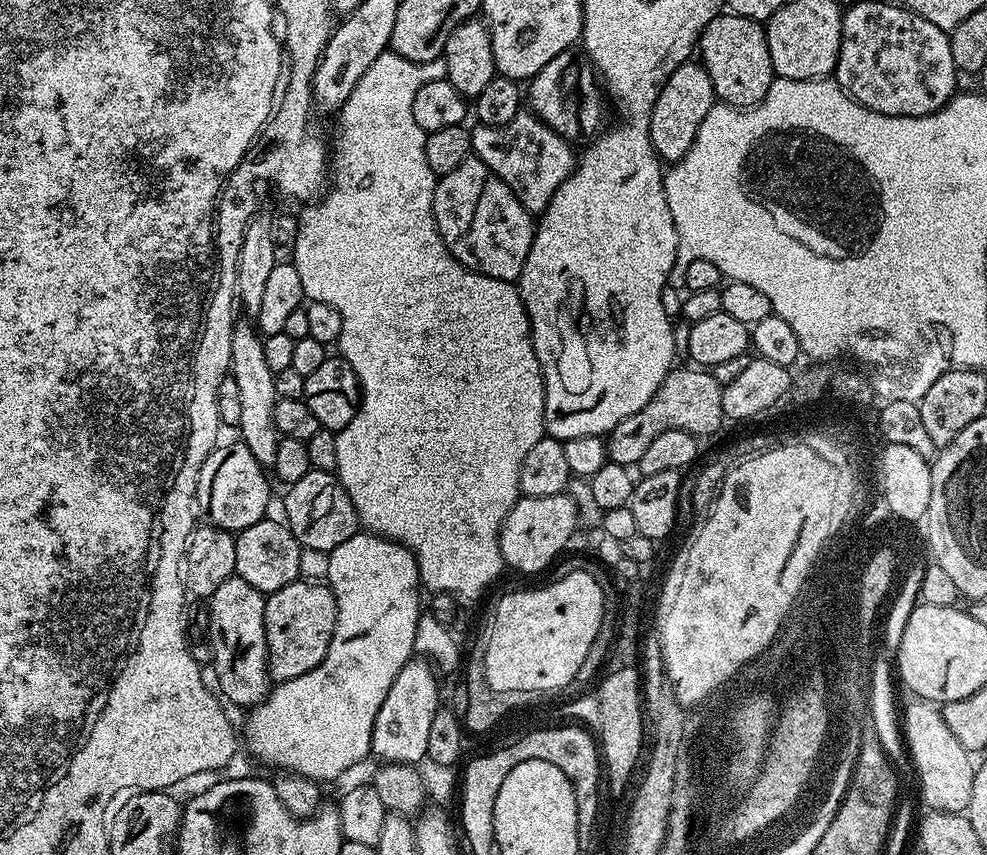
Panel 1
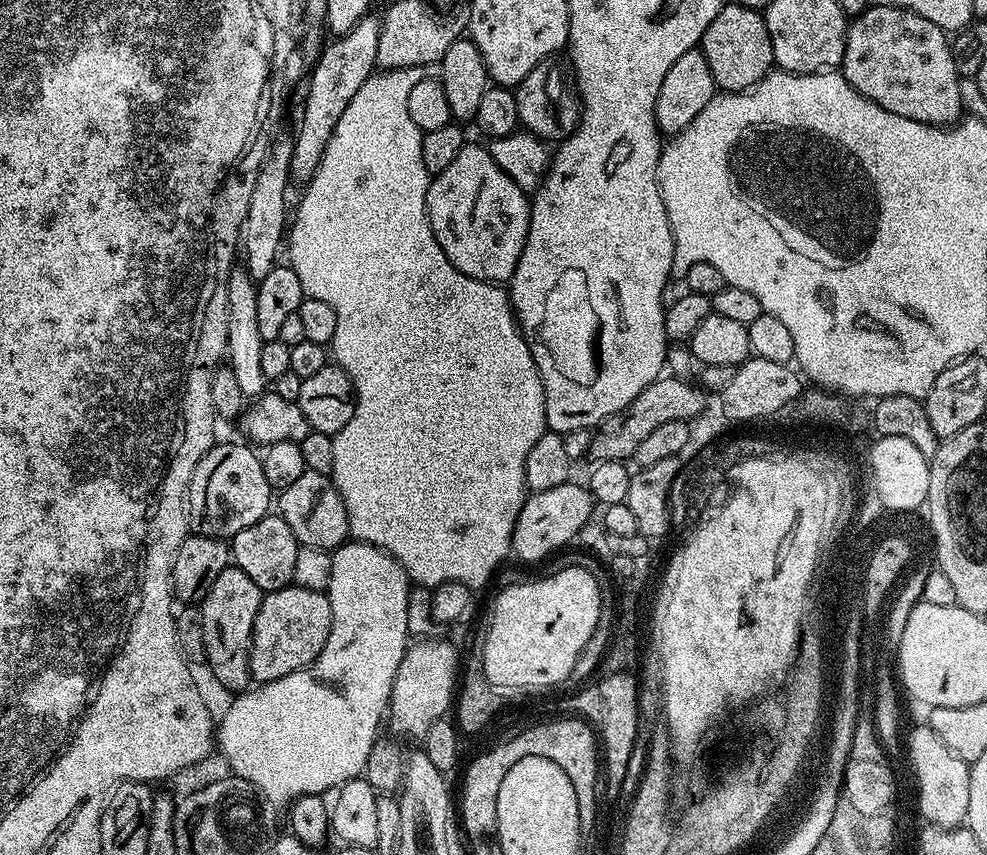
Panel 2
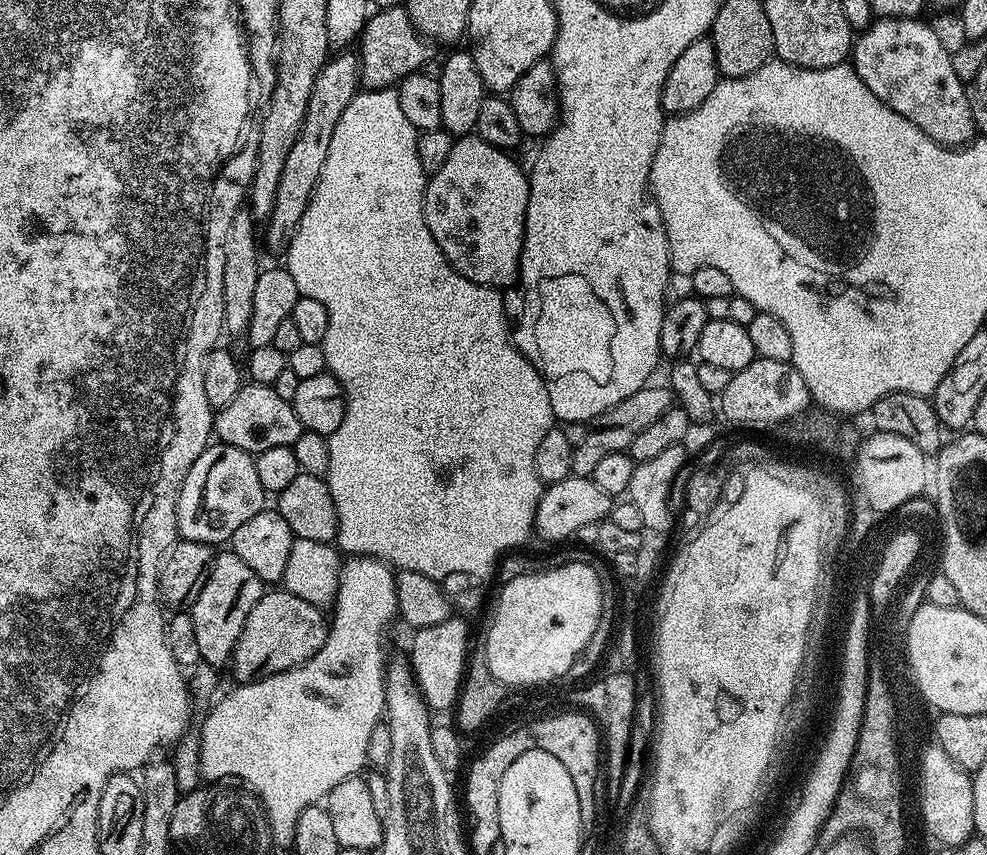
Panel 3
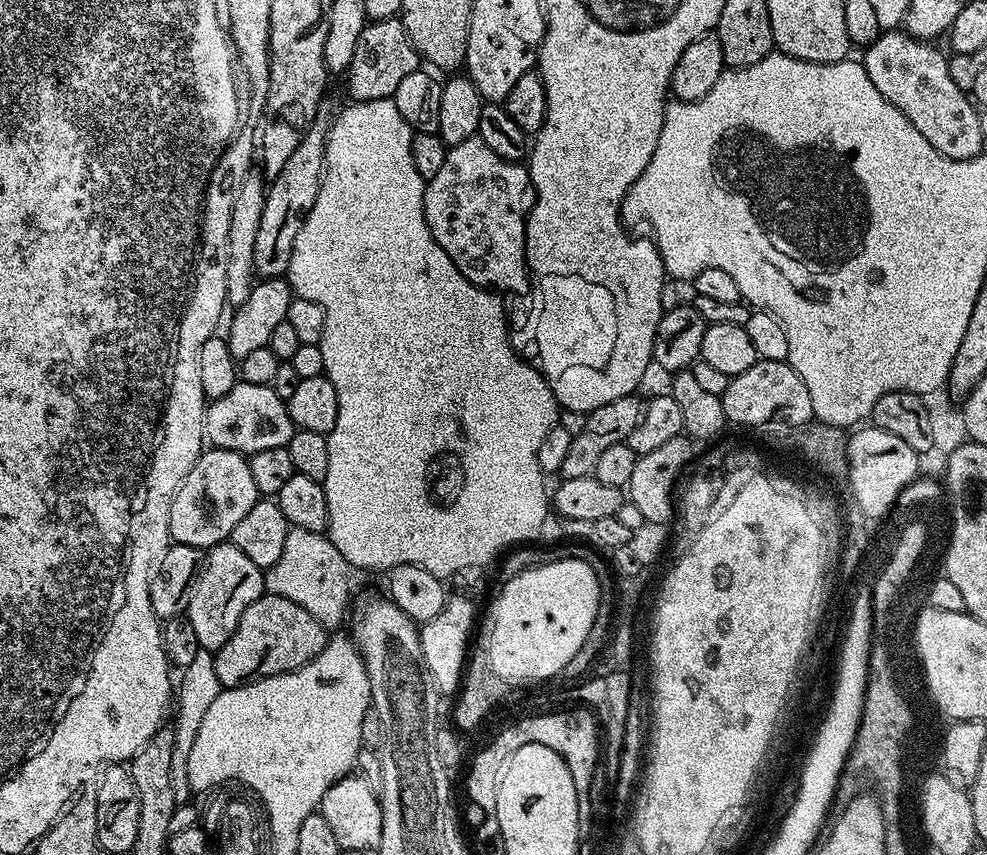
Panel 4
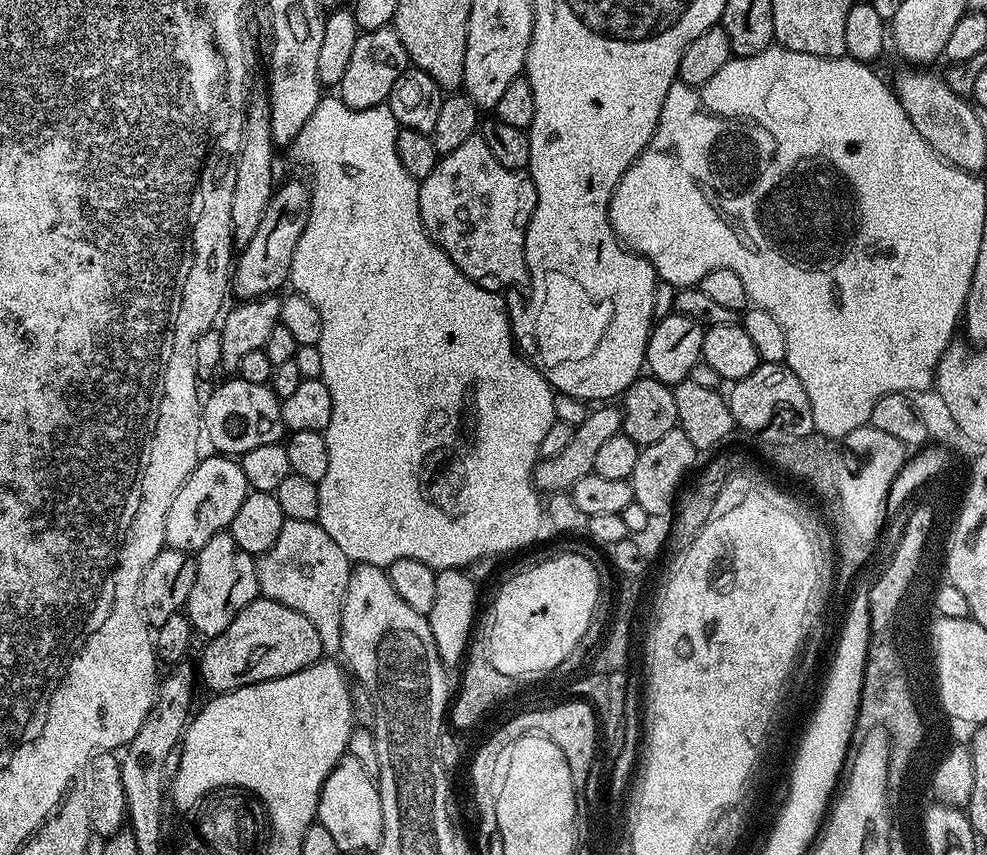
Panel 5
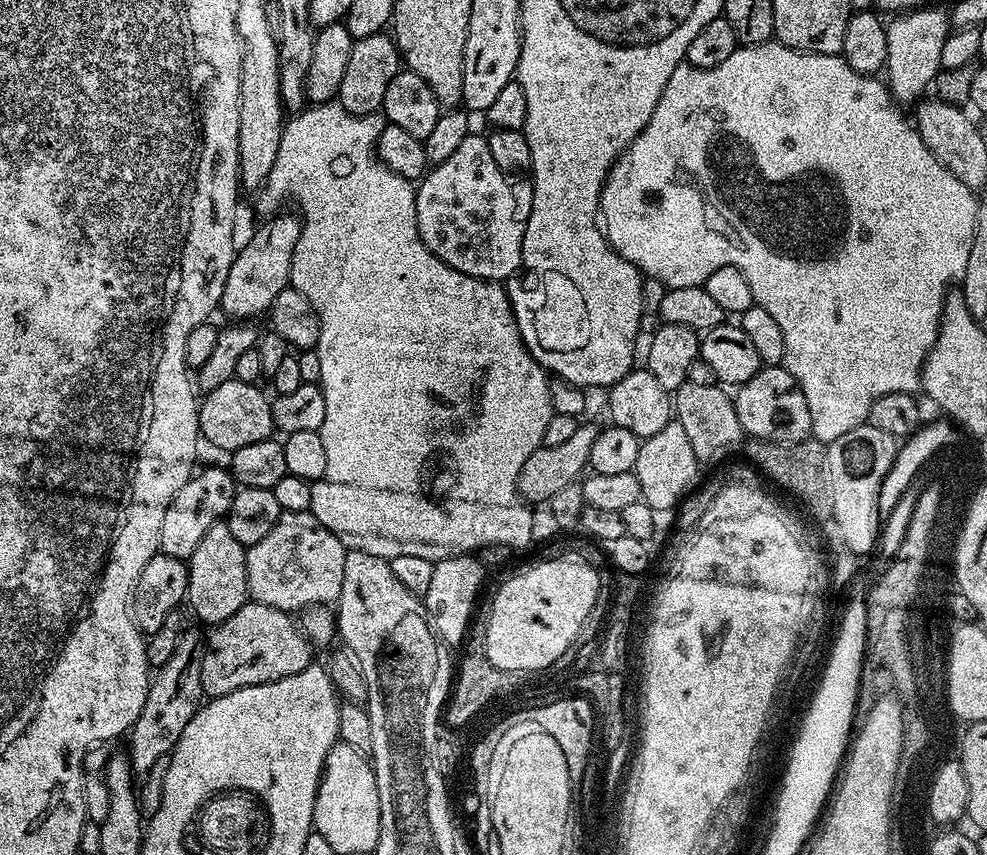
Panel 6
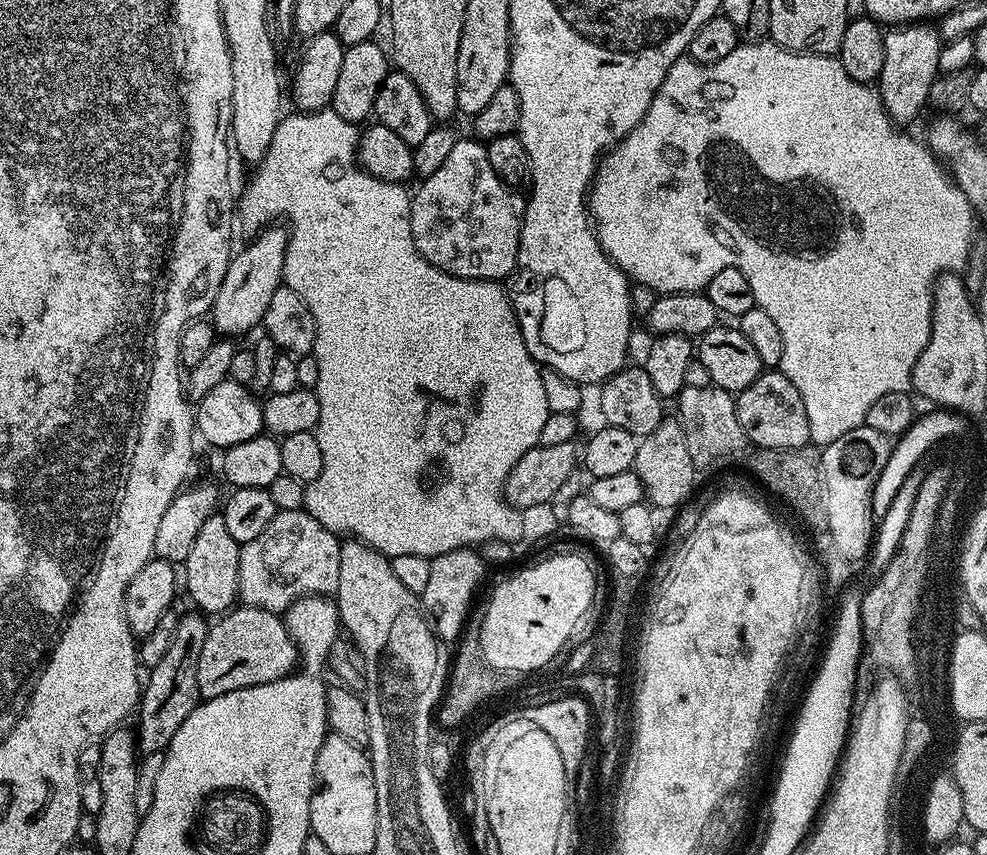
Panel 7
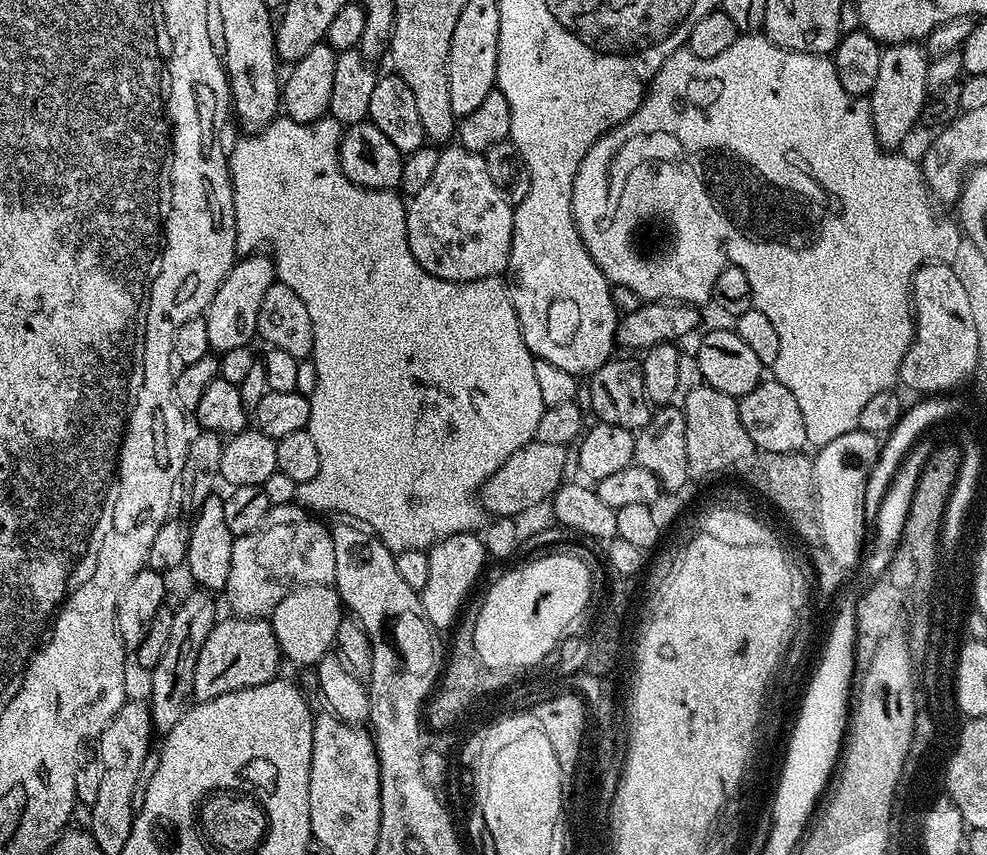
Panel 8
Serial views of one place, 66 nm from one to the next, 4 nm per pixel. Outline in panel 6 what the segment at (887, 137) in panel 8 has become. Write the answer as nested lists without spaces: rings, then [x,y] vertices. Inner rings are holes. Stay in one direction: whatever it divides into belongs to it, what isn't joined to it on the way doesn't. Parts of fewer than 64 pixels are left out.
[[[925,5],[923,8],[911,9],[905,13],[897,15],[887,23],[887,62],[885,64],[886,73],[888,72],[887,87],[892,93],[893,99],[897,103],[903,102],[917,103],[926,93],[925,90],[933,85],[935,78],[941,71],[942,46],[946,42],[950,31],[950,16],[947,11]]]

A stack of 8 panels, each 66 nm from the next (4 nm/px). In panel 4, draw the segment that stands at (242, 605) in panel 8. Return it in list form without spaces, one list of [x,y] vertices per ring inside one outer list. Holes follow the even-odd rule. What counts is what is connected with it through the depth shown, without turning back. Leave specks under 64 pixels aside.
[[[289,527],[282,554],[265,571],[264,590],[267,595],[290,598],[290,602],[298,602],[302,610],[314,614],[316,621],[325,630],[336,630],[332,628],[346,620],[350,612],[348,572],[350,573],[350,566],[346,558],[338,554],[338,546],[330,542],[327,534]]]

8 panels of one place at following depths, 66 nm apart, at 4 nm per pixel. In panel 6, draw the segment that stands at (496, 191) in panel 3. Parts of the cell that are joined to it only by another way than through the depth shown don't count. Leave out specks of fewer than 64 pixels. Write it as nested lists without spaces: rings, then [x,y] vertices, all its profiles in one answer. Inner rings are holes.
[[[469,134],[459,143],[450,158],[435,165],[419,181],[416,188],[416,200],[494,200],[494,212],[478,212],[478,226],[417,226],[418,234],[426,247],[442,262],[446,262],[446,266],[467,276],[483,277],[484,268],[514,268],[510,270],[516,270],[521,267],[524,258],[522,238],[526,234],[526,222],[530,218],[532,209],[532,185],[524,178],[511,180],[502,170],[498,170],[490,154],[487,139],[483,135]]]

